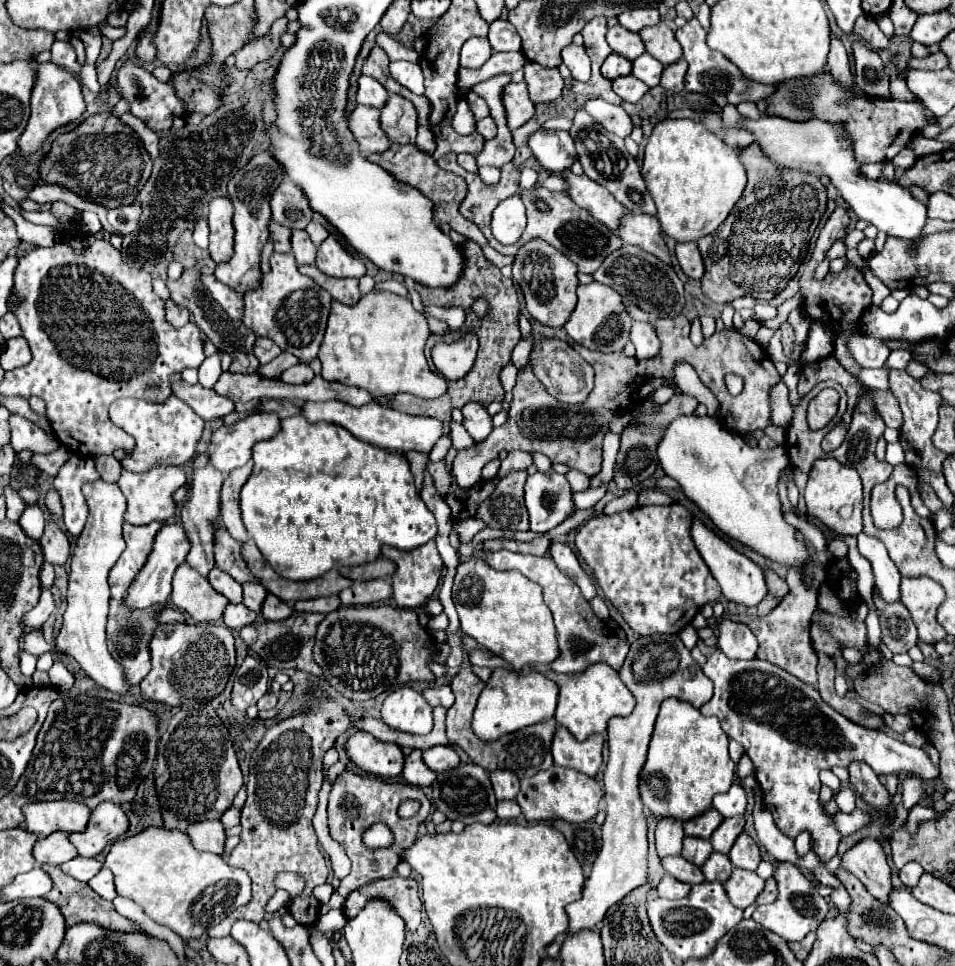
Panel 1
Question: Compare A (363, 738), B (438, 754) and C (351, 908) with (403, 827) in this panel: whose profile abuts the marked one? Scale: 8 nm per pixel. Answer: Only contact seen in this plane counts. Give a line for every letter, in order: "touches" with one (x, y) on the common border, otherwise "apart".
A: touches (382, 778)
B: apart
C: touches (368, 883)

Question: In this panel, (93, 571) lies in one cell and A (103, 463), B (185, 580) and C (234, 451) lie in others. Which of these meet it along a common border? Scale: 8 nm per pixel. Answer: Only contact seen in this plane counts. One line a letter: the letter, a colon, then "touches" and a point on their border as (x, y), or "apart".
A: touches (107, 480)
B: apart
C: apart

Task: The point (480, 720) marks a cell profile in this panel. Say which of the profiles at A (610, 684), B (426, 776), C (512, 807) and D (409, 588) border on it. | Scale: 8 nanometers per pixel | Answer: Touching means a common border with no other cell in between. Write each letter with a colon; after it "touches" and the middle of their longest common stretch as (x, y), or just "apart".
A: touches (557, 698)
B: apart
C: apart
D: apart

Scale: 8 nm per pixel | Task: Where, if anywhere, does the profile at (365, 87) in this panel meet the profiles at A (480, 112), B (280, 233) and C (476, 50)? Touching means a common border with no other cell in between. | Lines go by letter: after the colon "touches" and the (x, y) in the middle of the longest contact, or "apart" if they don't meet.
A: apart
B: apart
C: apart

